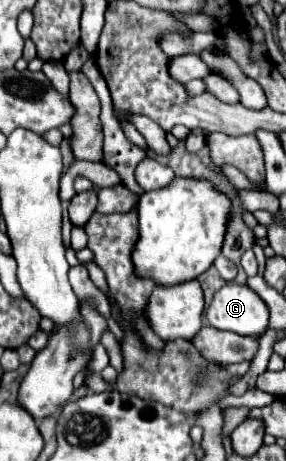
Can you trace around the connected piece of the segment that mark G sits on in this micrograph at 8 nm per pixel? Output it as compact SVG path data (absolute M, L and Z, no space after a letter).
M226 283L214 293L206 309L206 323L214 329L260 337L268 327L268 307L246 285Z

